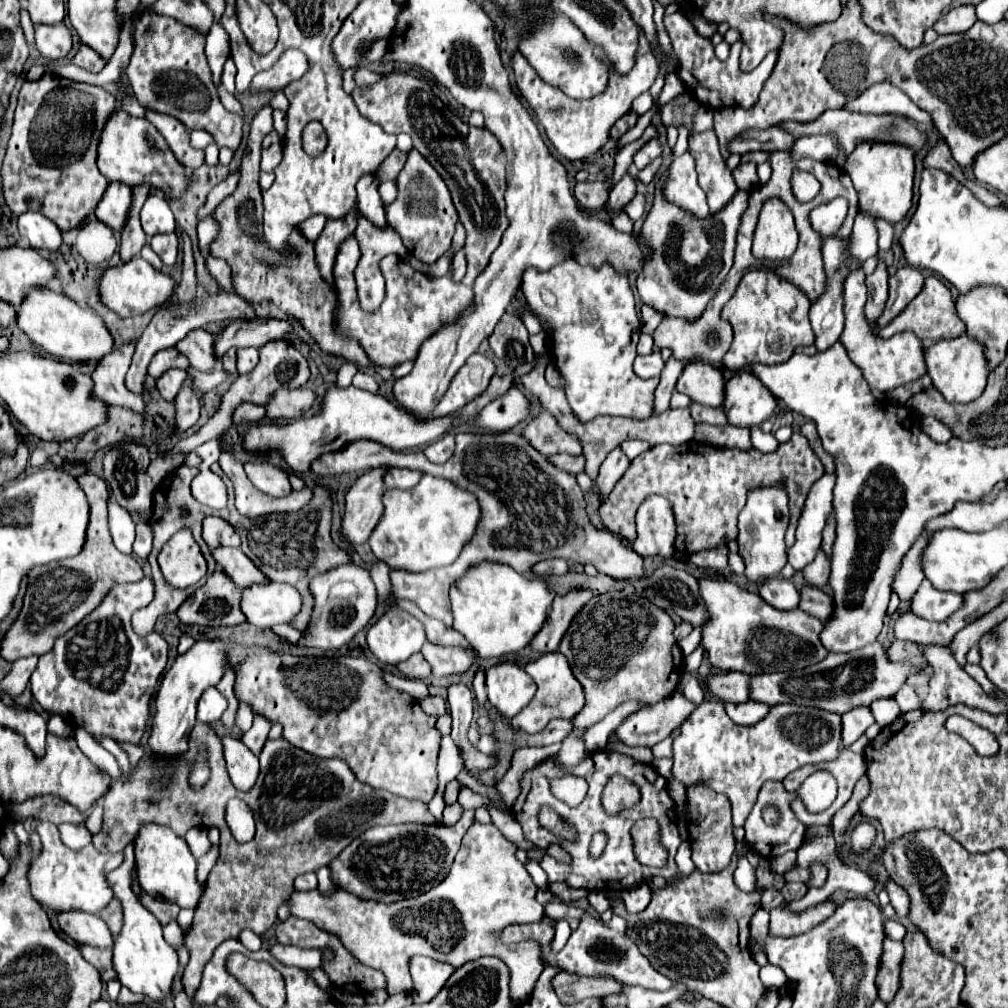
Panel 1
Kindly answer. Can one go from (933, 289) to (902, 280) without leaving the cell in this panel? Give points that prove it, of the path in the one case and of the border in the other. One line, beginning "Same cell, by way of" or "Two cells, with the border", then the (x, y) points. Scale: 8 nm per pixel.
Two cells, with the border (880, 328), (886, 327), (895, 317), (900, 316), (903, 309), (908, 307), (911, 301), (921, 292), (926, 278)

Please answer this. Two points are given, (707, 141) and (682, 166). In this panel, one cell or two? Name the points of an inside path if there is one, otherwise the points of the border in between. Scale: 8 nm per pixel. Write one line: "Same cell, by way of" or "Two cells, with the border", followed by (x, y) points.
Two cells, with the border (688, 152), (694, 157), (698, 184), (705, 192), (710, 216)

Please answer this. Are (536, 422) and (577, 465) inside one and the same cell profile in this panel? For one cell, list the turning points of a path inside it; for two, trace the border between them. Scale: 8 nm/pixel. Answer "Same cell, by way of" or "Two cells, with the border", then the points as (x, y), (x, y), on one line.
Two cells, with the border (546, 456), (551, 456), (554, 454), (571, 454), (575, 457), (580, 457), (582, 454)

